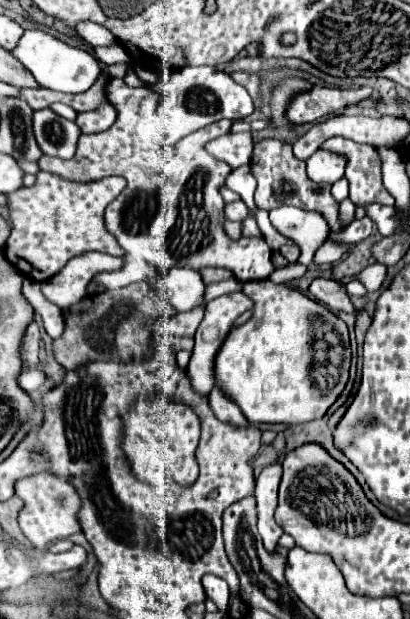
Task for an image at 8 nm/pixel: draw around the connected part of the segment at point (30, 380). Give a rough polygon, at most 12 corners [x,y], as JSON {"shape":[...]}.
{"shape":[[36,366],[18,376],[18,386],[24,392],[40,390],[46,376]]}

